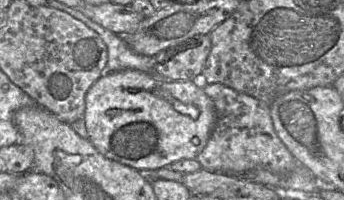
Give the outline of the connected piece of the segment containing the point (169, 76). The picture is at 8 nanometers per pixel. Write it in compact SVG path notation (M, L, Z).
M195 35L160 51L155 57L155 75L165 80L198 82L211 50L210 35Z

